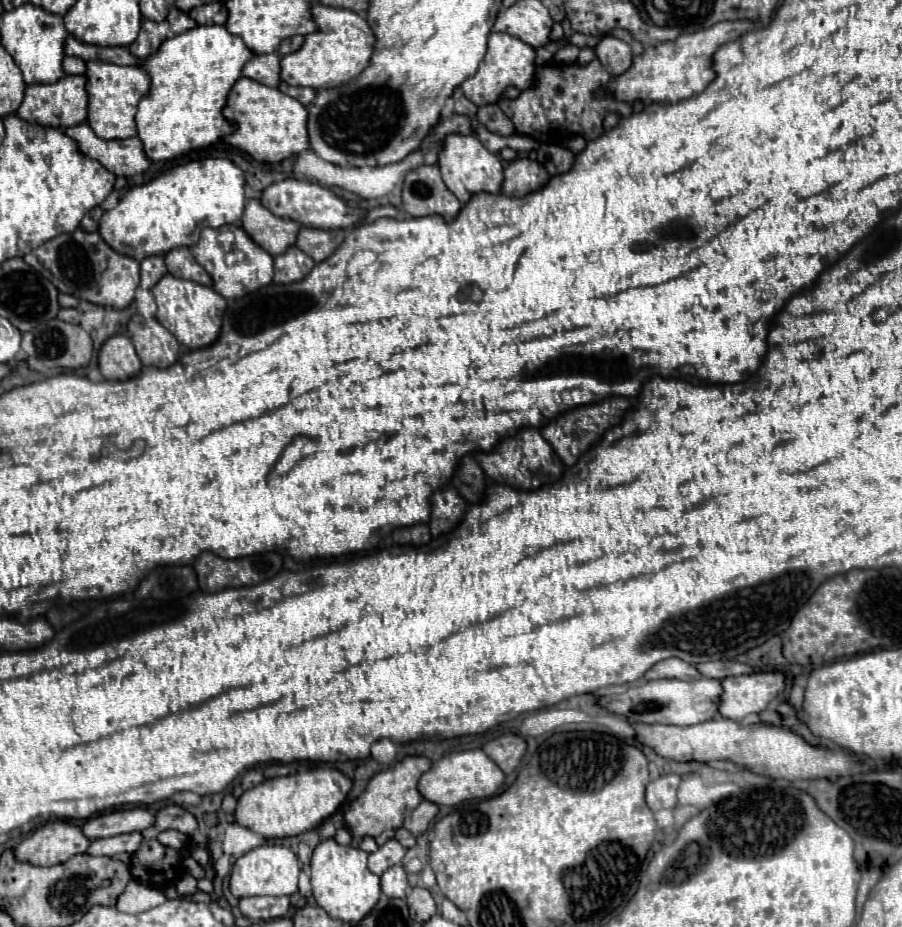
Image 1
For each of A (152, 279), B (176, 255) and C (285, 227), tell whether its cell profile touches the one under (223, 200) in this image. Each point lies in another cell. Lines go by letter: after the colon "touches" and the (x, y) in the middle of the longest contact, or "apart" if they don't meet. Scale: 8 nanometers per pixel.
A: touches (152, 255)
B: touches (176, 247)
C: touches (244, 209)

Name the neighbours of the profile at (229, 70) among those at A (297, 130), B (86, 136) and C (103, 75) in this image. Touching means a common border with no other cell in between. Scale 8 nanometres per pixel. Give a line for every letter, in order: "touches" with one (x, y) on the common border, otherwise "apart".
A: touches (225, 115)
B: touches (145, 150)
C: touches (142, 97)

